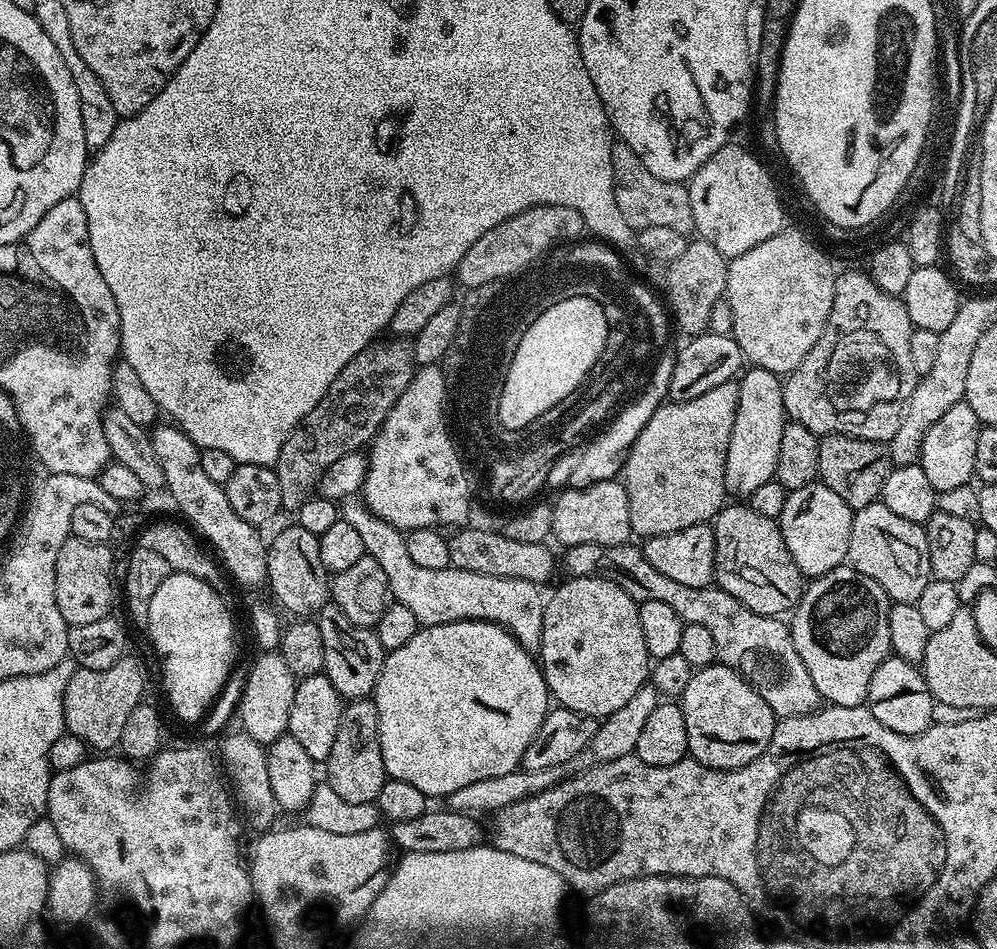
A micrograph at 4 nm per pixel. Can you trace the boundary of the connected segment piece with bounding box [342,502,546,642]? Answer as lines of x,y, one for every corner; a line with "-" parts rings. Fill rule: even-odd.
348,502
343,505
342,508
342,518
346,522
350,522
350,526
354,526
354,530
358,530
358,534
362,534
362,542
364,543
364,550
367,555
374,557
378,562
378,566
382,566
382,570
386,570
386,578
388,579
388,587
390,589
391,595
394,597
395,603
401,604
402,606
410,606
410,611
413,612
414,618
421,625
427,626
429,624
445,624
446,622
458,622
459,620
490,620
500,625
501,628
508,629
517,640
521,642
532,642
539,641
540,635
542,634
542,618
544,617
544,605
546,603
545,593
542,592
541,585
530,581
527,578
521,578
519,580
516,574
511,574
509,576
491,576
490,574
484,573
472,573
470,570
458,569
453,566
443,568
442,570
426,570
422,566
418,566
410,558
408,549
406,547
405,541
402,539
401,529
394,527
392,524
387,524
384,519
380,516
375,515
368,511
367,503
359,502
360,504
352,504
356,502

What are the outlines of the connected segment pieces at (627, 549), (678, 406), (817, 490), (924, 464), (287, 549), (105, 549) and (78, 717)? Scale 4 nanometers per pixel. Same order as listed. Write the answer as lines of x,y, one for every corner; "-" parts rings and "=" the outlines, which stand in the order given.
632,542
579,544
563,554
564,564
572,571
569,573
573,577
600,576
603,580
613,580
633,600
657,600
673,608
684,624
697,624
710,630
710,638
714,638
716,647
716,660
743,676
777,718
806,716
817,711
821,699
814,678
810,678
806,666
802,666
802,658
798,658
794,650
789,625
783,619
754,614
719,586
691,588
670,582
670,578
658,574
658,570
646,562
643,551
637,545
635,548
=
727,380
722,382
722,386
714,386
714,390
706,390
706,394
698,394
698,398
661,404
650,422
646,422
622,464
622,483
628,495
633,537
661,536
686,530
686,526
708,524
725,507
724,463
730,446
734,414
738,410
739,393
737,381
=
813,482
788,492
778,523
786,550
790,550
790,558
794,558
801,576
815,578
847,561
853,515
853,508
846,506
846,502
825,484
=
967,402
950,406
930,430
926,430
922,450
920,451
919,466
926,470
926,478
936,493
954,490
963,484
972,484
976,476
976,455
978,454
978,434
981,430
978,414
=
289,523
289,528
284,528
267,545
268,549
268,579
269,585
276,587
275,603
281,609
285,608
288,612
312,612
319,613
320,609
330,600
330,573
322,562
320,553
320,538
310,534
301,524
=
69,536
58,550
54,590
58,610
69,626
98,622
98,618
113,615
112,603
118,600
118,584
112,581
112,552
108,544
86,542
77,536
=
125,654
106,670
77,667
64,691
64,727
68,734
76,735
89,749
115,749
122,738
122,730
126,730
130,713
144,699
144,664
135,660
132,654

